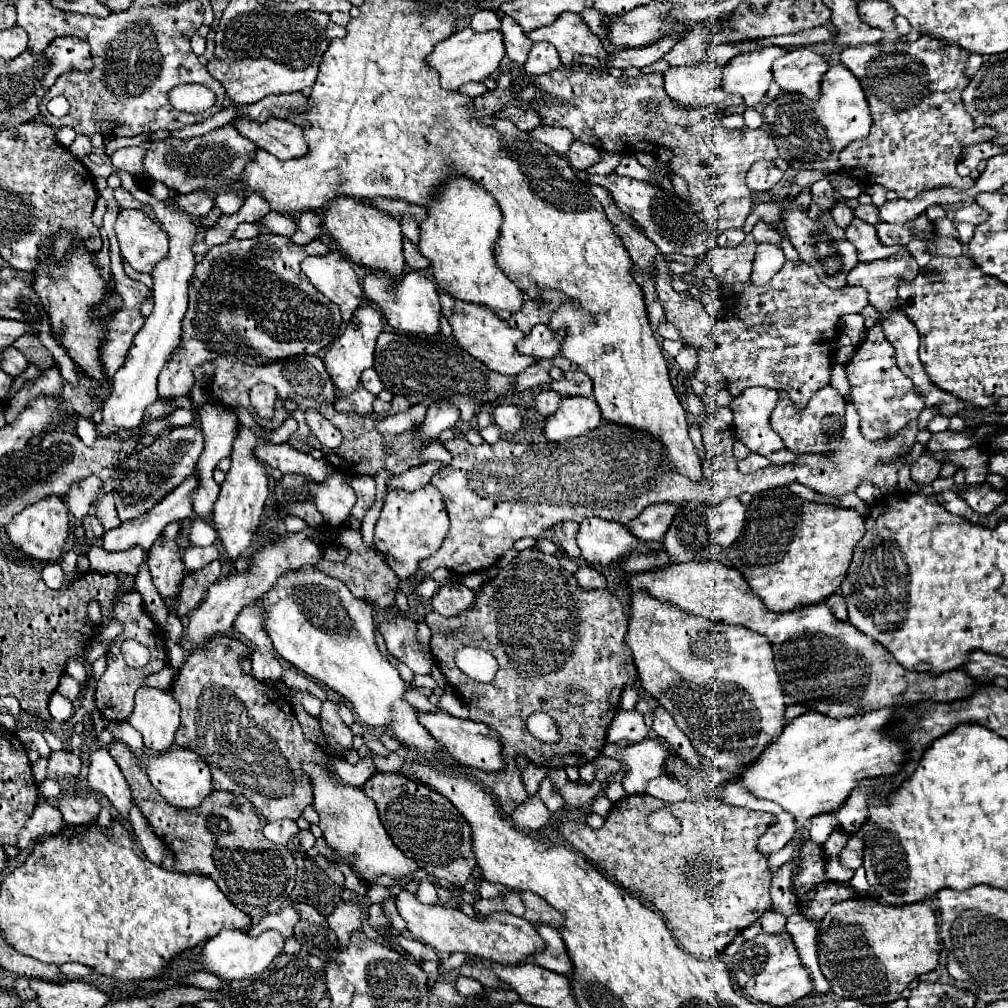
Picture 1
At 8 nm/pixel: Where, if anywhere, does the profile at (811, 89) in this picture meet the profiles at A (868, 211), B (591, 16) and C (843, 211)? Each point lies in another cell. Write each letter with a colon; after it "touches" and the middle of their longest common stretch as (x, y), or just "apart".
A: apart
B: apart
C: apart

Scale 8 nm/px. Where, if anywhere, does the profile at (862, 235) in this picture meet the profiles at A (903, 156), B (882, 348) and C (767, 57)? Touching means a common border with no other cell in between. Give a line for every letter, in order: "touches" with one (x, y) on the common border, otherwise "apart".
A: apart
B: apart
C: apart

